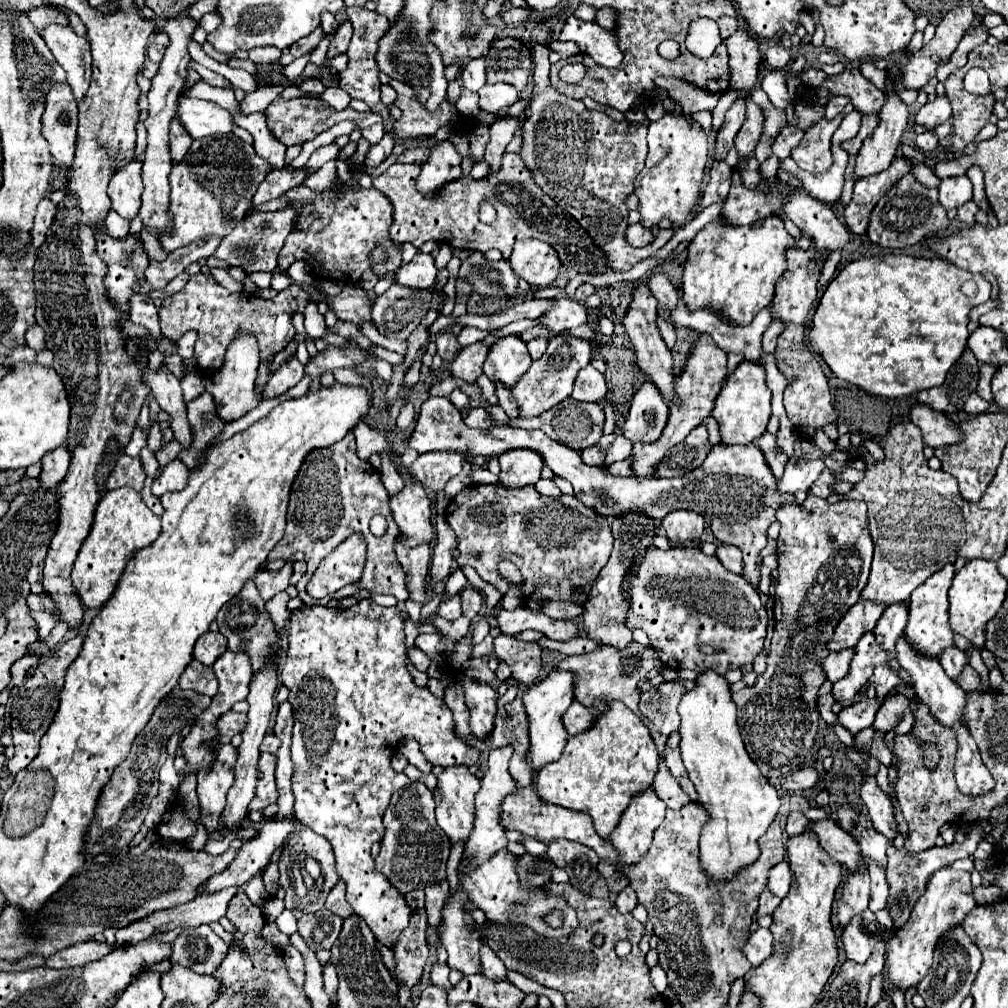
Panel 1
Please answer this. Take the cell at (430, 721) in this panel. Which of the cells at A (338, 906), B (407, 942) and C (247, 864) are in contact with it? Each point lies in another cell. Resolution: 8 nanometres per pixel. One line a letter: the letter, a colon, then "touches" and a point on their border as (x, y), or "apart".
A: touches (345, 896)
B: touches (403, 929)
C: touches (295, 818)

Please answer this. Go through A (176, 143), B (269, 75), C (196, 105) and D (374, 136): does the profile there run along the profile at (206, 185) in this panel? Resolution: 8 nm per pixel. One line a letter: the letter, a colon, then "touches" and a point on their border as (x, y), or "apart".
A: touches (185, 153)
B: apart
C: touches (212, 134)
D: apart

